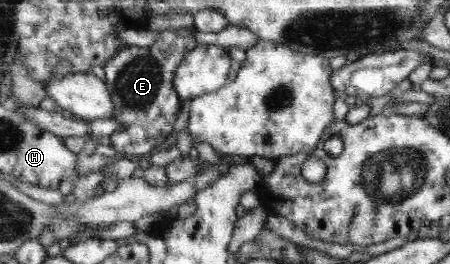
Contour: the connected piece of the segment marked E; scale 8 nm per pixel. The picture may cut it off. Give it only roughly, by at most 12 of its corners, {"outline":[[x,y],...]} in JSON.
{"outline":[[196,29],[162,30],[104,69],[120,127],[111,147],[150,153],[176,123],[173,74]]}

